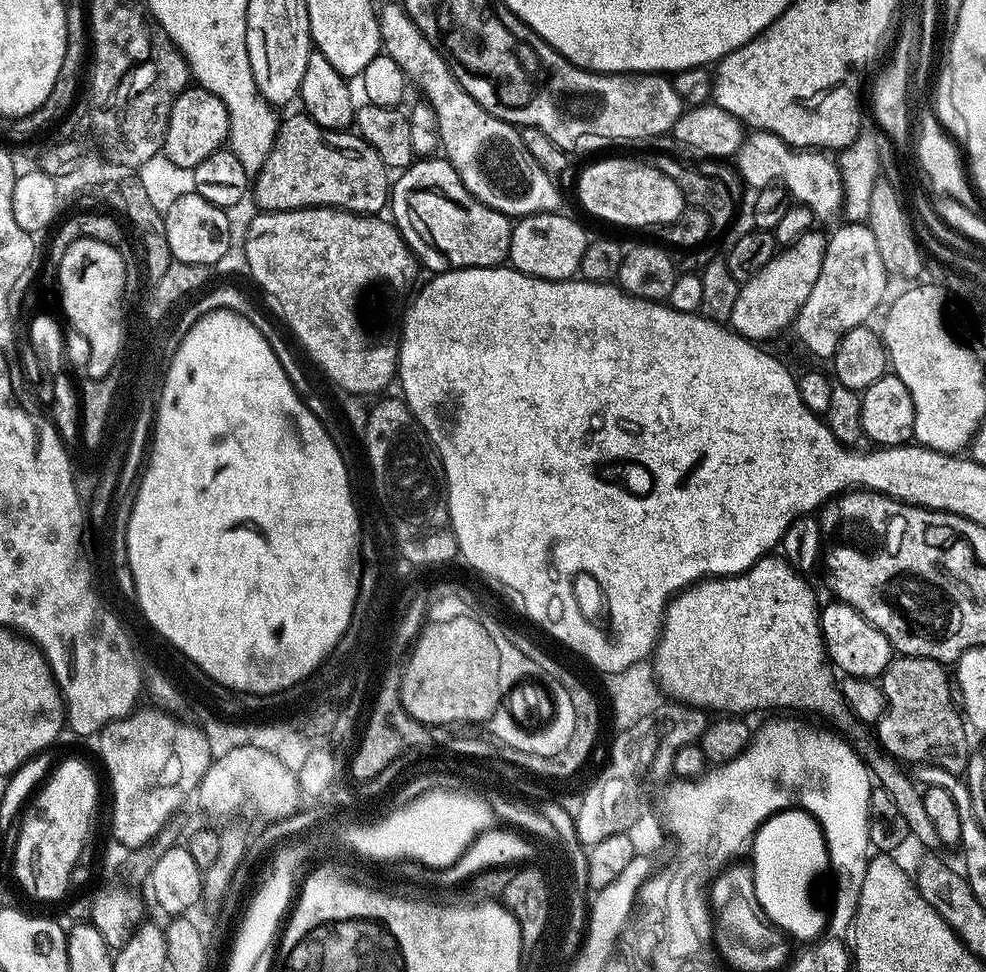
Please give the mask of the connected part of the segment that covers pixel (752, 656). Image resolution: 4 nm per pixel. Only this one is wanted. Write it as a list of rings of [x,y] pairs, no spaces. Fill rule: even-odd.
[[[769,554],[764,556],[750,570],[746,570],[737,576],[717,576],[693,584],[691,588],[672,597],[668,602],[668,609],[664,615],[664,629],[660,631],[660,641],[656,643],[654,653],[654,667],[656,669],[656,679],[660,682],[660,687],[665,693],[668,692],[673,701],[681,704],[688,704],[692,708],[703,708],[712,714],[744,714],[740,712],[764,712],[767,708],[793,708],[793,713],[808,714],[804,712],[817,712],[820,716],[833,716],[840,724],[853,723],[854,717],[852,709],[844,701],[844,693],[841,685],[836,684],[837,673],[834,665],[828,658],[828,651],[822,638],[820,629],[820,609],[821,605],[816,604],[816,592],[804,580],[805,577],[788,563],[780,554]]]

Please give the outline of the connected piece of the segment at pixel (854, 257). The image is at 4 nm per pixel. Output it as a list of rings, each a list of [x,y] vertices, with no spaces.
[[[841,223],[841,228],[836,228],[828,236],[826,258],[822,258],[822,270],[814,282],[814,290],[810,290],[810,298],[802,306],[794,321],[794,333],[816,356],[831,358],[838,350],[838,342],[847,332],[861,327],[872,316],[872,311],[883,305],[884,291],[888,288],[890,274],[882,262],[878,245],[874,243],[874,234],[868,229],[867,223],[850,224]]]

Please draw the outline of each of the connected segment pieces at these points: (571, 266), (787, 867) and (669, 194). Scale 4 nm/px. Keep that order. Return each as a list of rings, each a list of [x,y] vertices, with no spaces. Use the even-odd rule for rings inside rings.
[[[563,211],[535,212],[529,216],[519,217],[512,225],[510,250],[507,263],[517,268],[522,274],[542,278],[543,280],[571,280],[580,271],[582,254],[590,236],[576,220],[563,216]]]
[[[788,808],[776,812],[757,830],[750,844],[750,867],[754,878],[755,898],[759,902],[764,916],[787,937],[798,939],[802,944],[817,941],[827,929],[828,916],[818,908],[812,898],[812,886],[818,874],[827,869],[828,847],[822,834],[821,826],[809,812],[799,808]]]
[[[616,156],[613,160],[596,160],[593,164],[588,164],[580,172],[580,177],[576,180],[576,196],[580,199],[580,204],[592,216],[597,216],[600,220],[605,220],[608,224],[621,224],[624,228],[648,228],[651,224],[663,226],[677,220],[685,210],[684,195],[666,174],[654,170],[643,159],[623,160]]]

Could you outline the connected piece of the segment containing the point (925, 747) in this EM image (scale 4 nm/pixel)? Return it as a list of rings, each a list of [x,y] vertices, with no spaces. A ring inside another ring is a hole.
[[[897,655],[893,659],[892,663],[889,664],[888,668],[884,671],[882,677],[882,687],[884,690],[884,713],[880,715],[880,719],[875,721],[874,728],[876,728],[876,736],[880,739],[880,744],[887,755],[895,758],[897,761],[905,762],[904,760],[909,760],[912,766],[918,764],[933,764],[934,766],[942,766],[946,770],[951,772],[963,773],[968,767],[968,758],[970,755],[970,749],[968,749],[968,732],[969,729],[966,727],[965,717],[962,715],[961,709],[958,704],[952,700],[950,686],[952,680],[950,679],[950,672],[945,665],[941,664],[939,660],[932,660],[929,656],[902,656]]]

